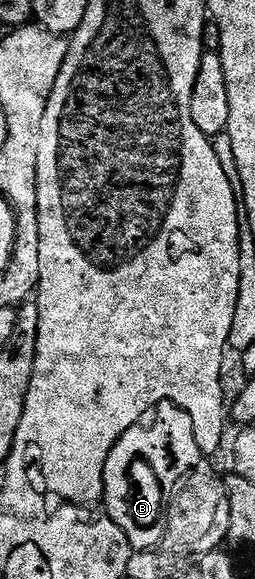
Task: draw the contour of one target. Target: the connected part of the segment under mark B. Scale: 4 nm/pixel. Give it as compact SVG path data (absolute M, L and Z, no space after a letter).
M168 400L156 404L110 450L104 467L104 498L111 502L107 509L108 517L123 530L128 536L128 541L133 553L144 554L155 549L163 541L164 531L168 529L168 503L166 498L172 498L173 492L158 492L156 480L150 472L150 468L142 460L156 460L158 456L164 458L162 450L170 450L172 458L184 460L184 470L195 473L202 463L202 457L198 450L198 442L194 434L194 422L186 410L182 410L177 404L171 404Z

